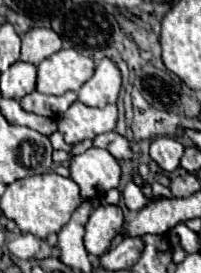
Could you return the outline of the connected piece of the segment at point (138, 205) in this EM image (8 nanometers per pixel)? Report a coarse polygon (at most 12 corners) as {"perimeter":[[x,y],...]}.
{"perimeter":[[132,181],[122,195],[130,211],[140,211],[148,203],[138,185]]}

